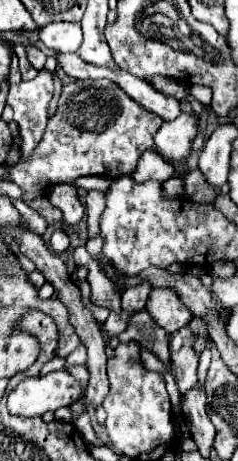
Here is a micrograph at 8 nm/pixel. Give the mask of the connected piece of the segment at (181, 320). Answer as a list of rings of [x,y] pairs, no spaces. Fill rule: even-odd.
[[[168,287],[152,289],[146,309],[154,317],[154,321],[168,333],[182,329],[192,319],[192,311],[186,307],[186,303],[180,301],[178,293]]]

